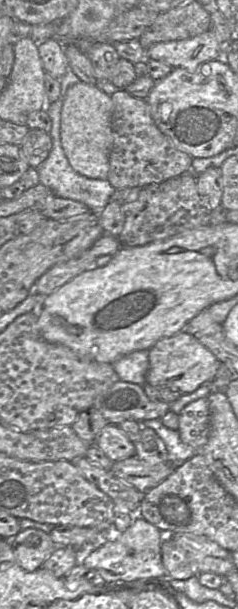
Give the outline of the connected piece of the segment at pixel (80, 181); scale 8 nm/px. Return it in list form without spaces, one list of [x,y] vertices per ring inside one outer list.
[[[60,98],[54,103],[47,104],[45,109],[51,119],[52,149],[47,159],[37,168],[40,184],[48,187],[55,196],[71,199],[85,204],[92,213],[98,215],[111,201],[115,188],[110,182],[100,179],[90,179],[77,173],[69,164],[60,140],[60,121],[64,99]]]

